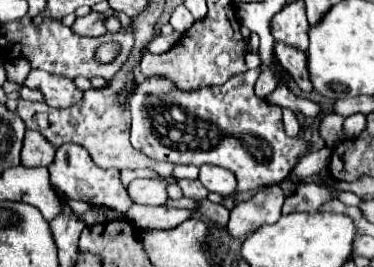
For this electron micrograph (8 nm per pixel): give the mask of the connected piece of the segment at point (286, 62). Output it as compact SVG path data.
M275 43L275 55L279 63L287 69L291 79L297 83L297 87L303 93L311 93L313 85L311 85L309 71L307 71L307 55L301 53L299 49L289 49L289 45L285 47L281 43Z

